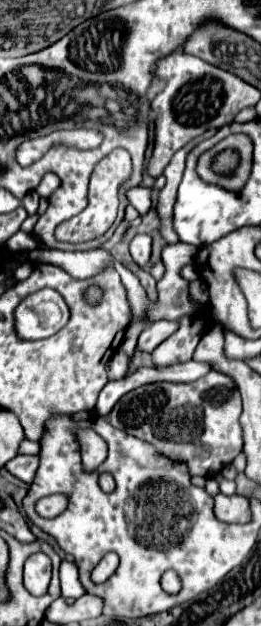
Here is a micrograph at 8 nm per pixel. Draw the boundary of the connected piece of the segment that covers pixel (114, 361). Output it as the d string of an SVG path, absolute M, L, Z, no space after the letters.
M124 351L120 355L114 355L108 363L106 363L106 371L108 371L108 379L120 379L126 375L128 371L128 355L124 355Z

